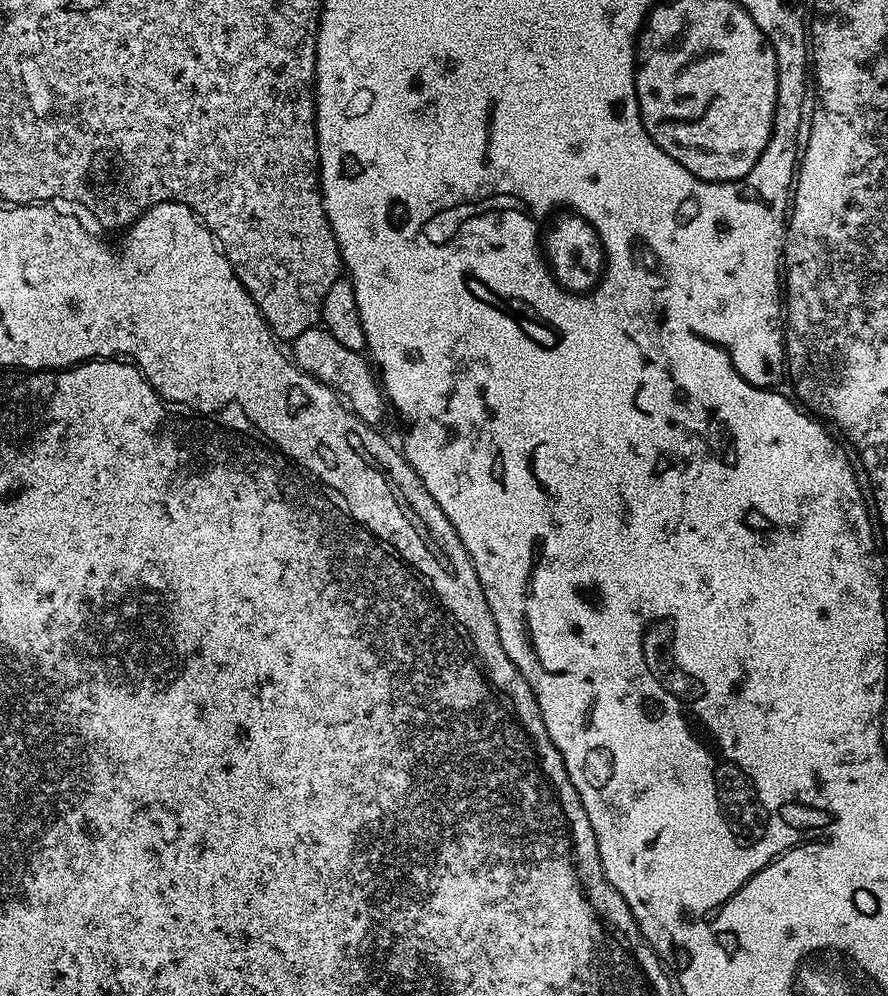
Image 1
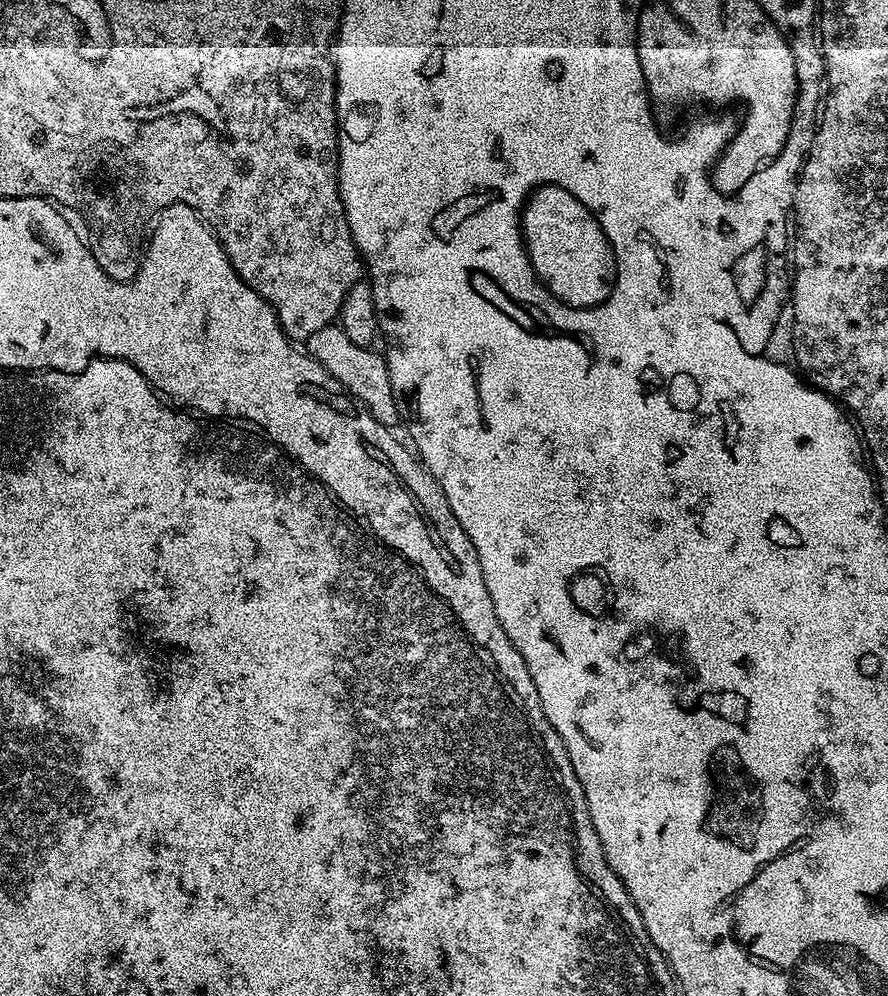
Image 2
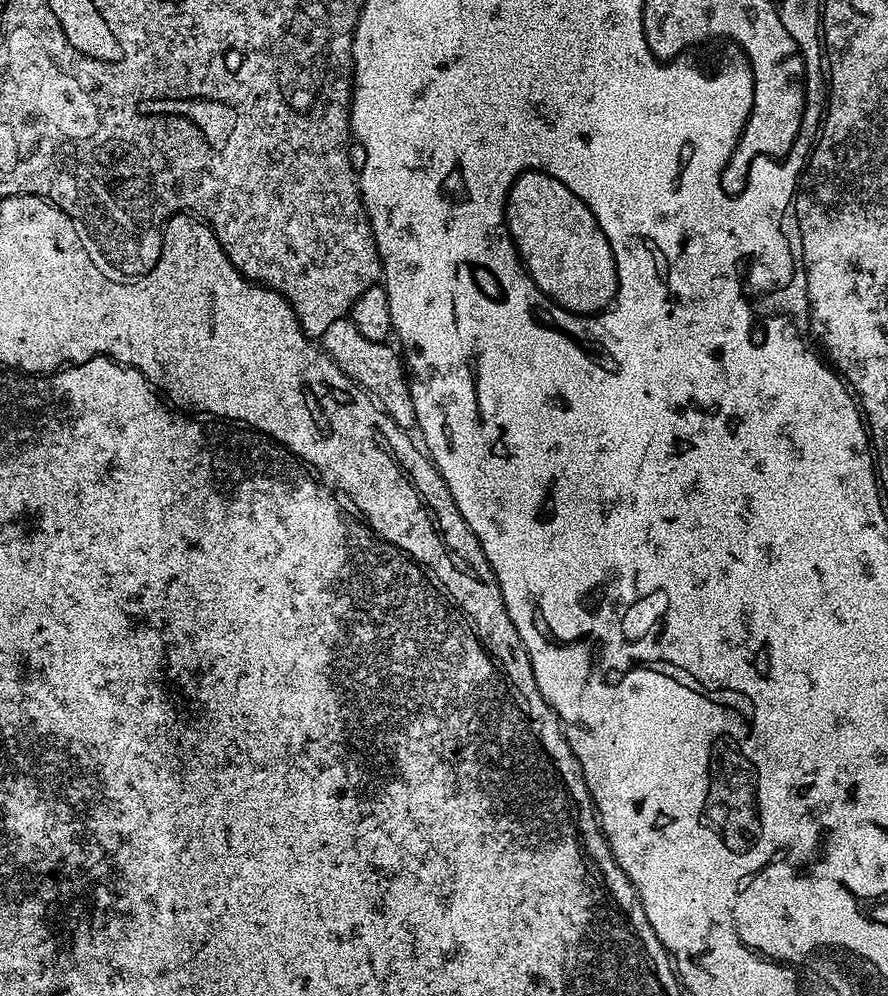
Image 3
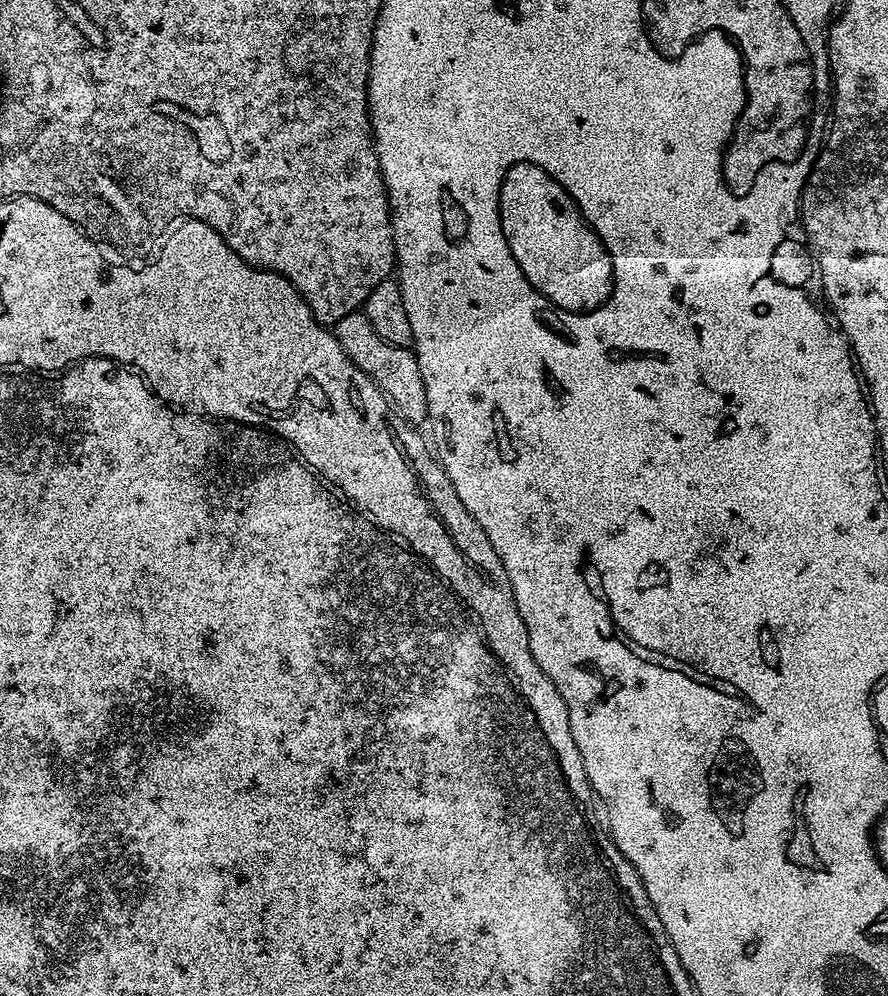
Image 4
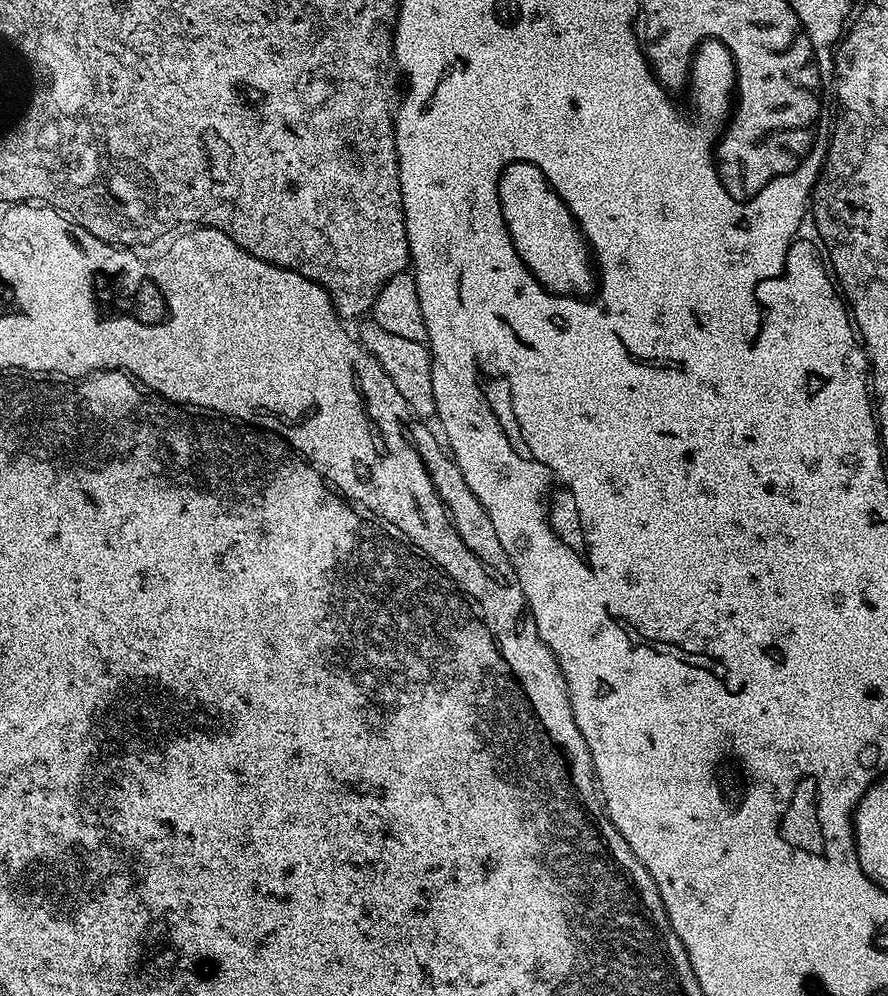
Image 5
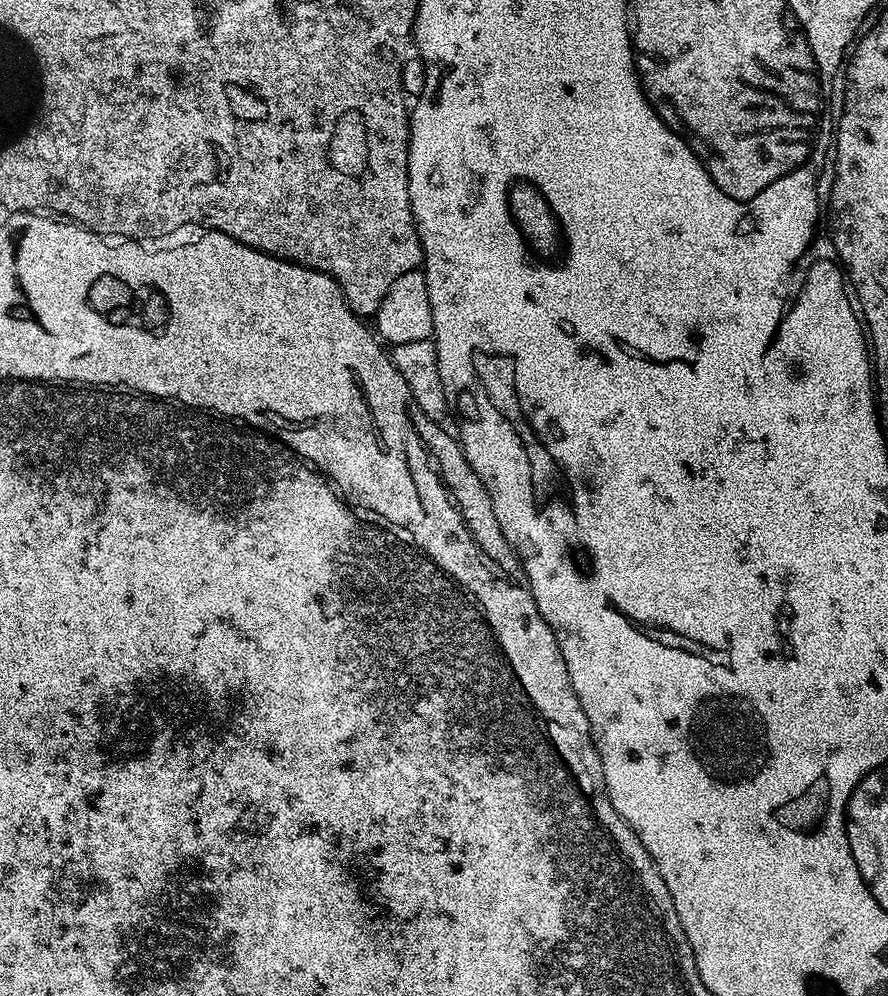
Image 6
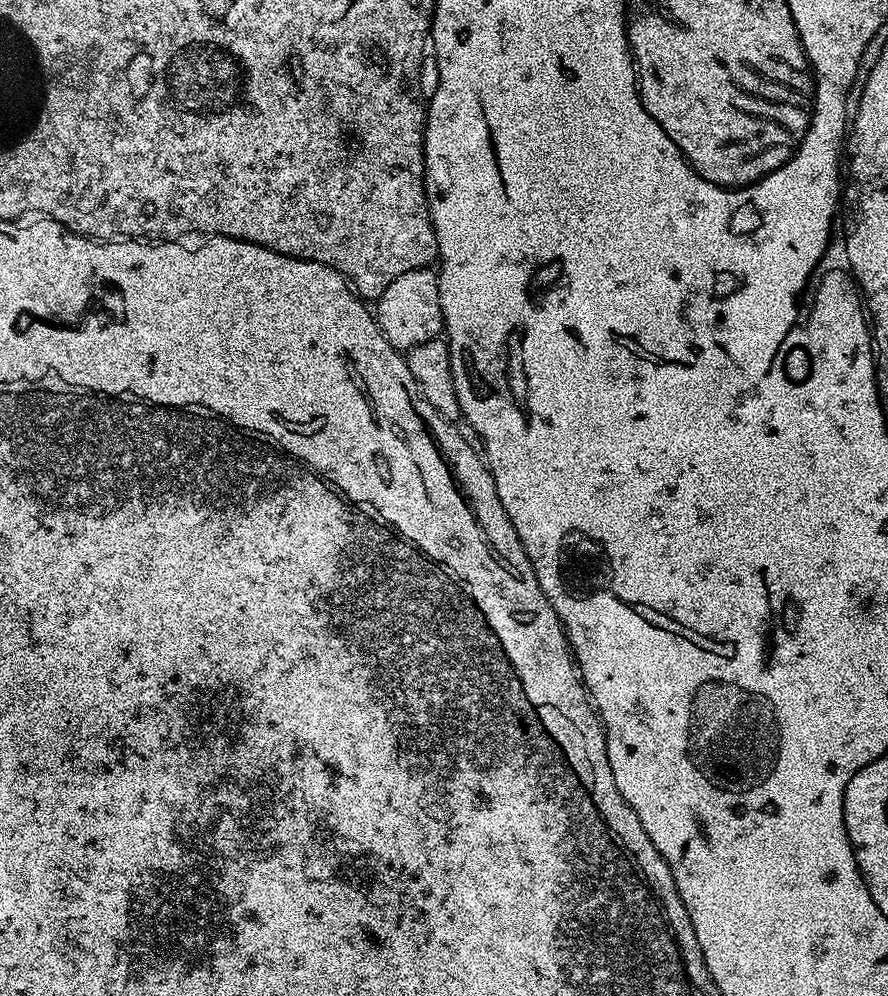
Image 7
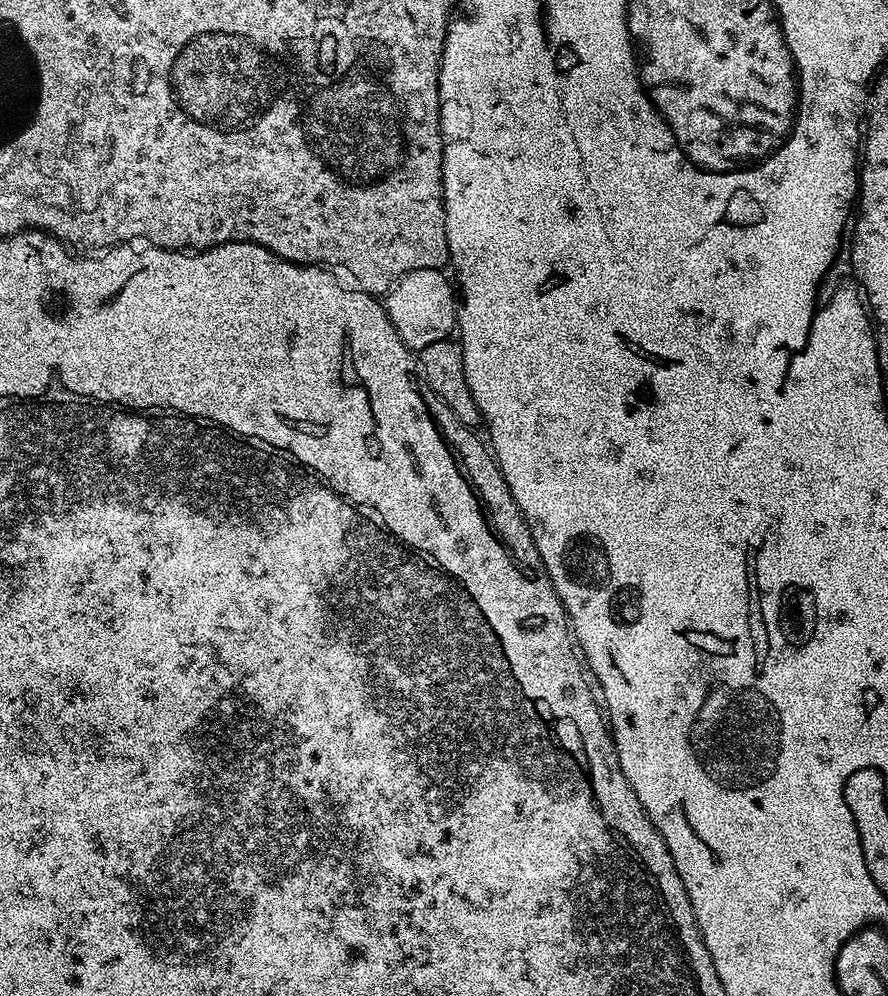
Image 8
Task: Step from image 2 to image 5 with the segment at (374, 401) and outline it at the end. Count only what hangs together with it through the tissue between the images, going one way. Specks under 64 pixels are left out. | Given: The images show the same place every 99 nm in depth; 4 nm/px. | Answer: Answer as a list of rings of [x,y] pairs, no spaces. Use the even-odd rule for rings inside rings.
[[[371,318],[359,321],[360,332],[358,339],[360,345],[390,374],[390,382],[398,386],[398,394],[408,404],[408,411],[413,417],[420,420],[432,420],[436,414],[436,403],[434,402],[434,382],[432,381],[432,353],[429,352],[427,343],[414,342],[410,338],[402,338],[398,334],[389,334],[382,330],[378,322]]]

